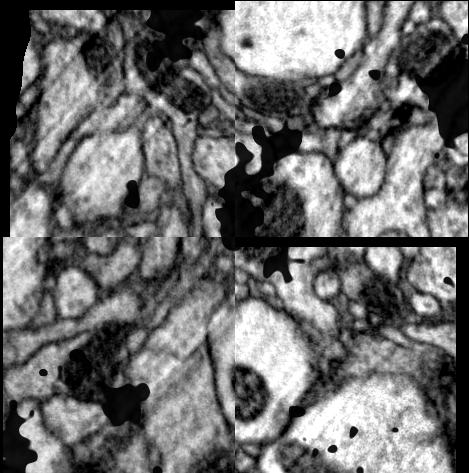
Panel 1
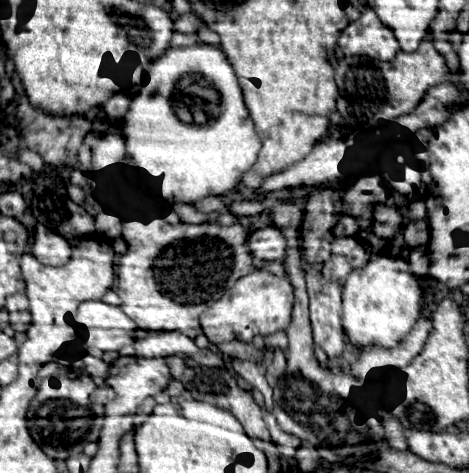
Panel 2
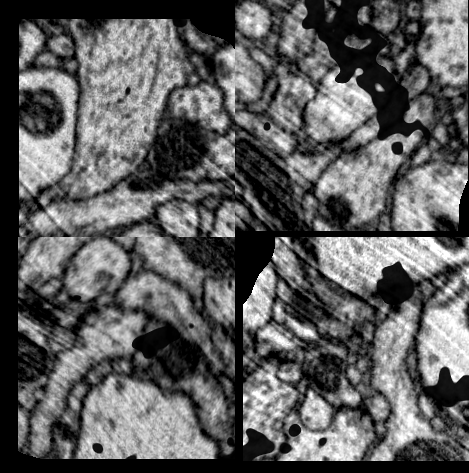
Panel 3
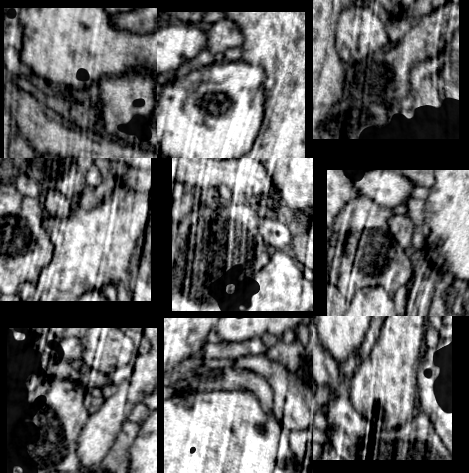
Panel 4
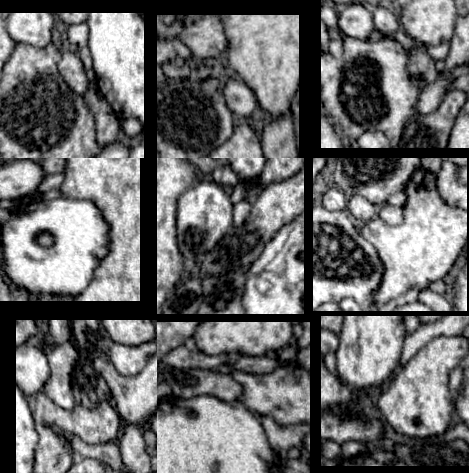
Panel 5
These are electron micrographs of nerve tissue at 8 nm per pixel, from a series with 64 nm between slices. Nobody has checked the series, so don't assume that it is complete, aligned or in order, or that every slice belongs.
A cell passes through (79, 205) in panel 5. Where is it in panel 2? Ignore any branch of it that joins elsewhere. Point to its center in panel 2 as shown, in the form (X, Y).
(182, 164)

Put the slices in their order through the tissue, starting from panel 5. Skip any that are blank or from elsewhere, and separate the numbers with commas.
5, 4, 3, 2, 1

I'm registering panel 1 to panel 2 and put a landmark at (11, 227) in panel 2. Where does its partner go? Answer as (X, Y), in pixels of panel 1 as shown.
(425, 284)

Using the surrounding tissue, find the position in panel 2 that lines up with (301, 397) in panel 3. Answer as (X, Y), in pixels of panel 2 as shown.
(30, 230)

